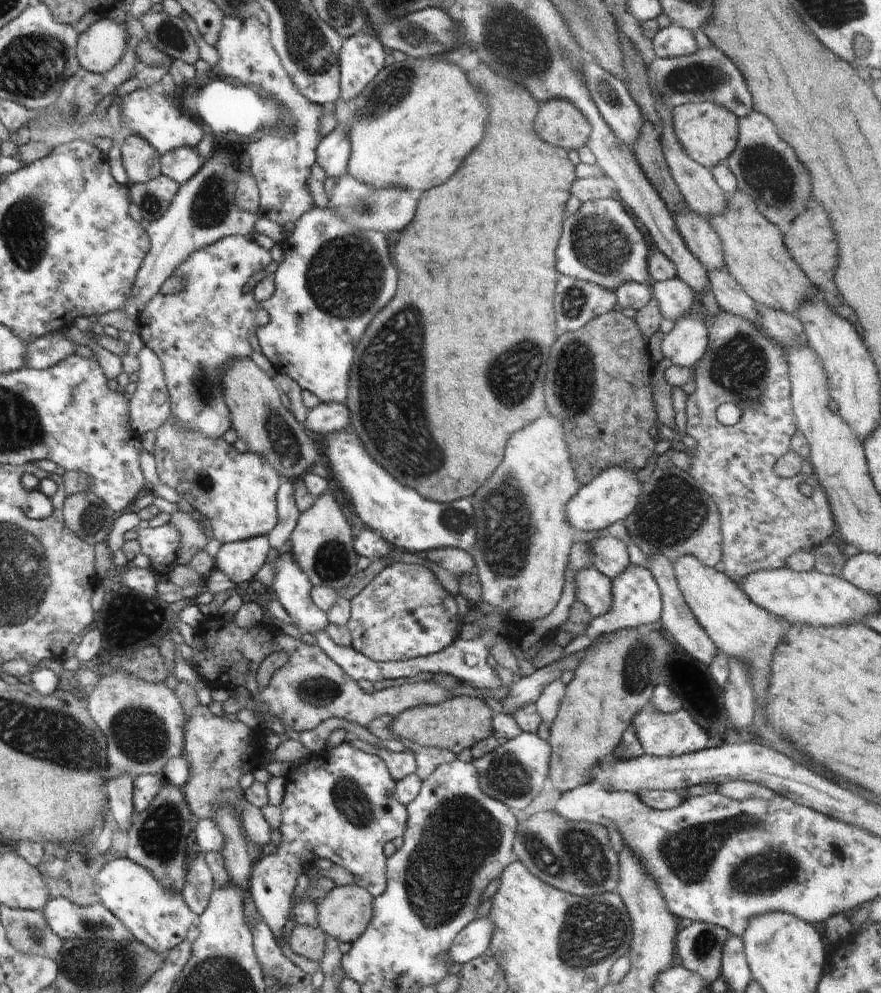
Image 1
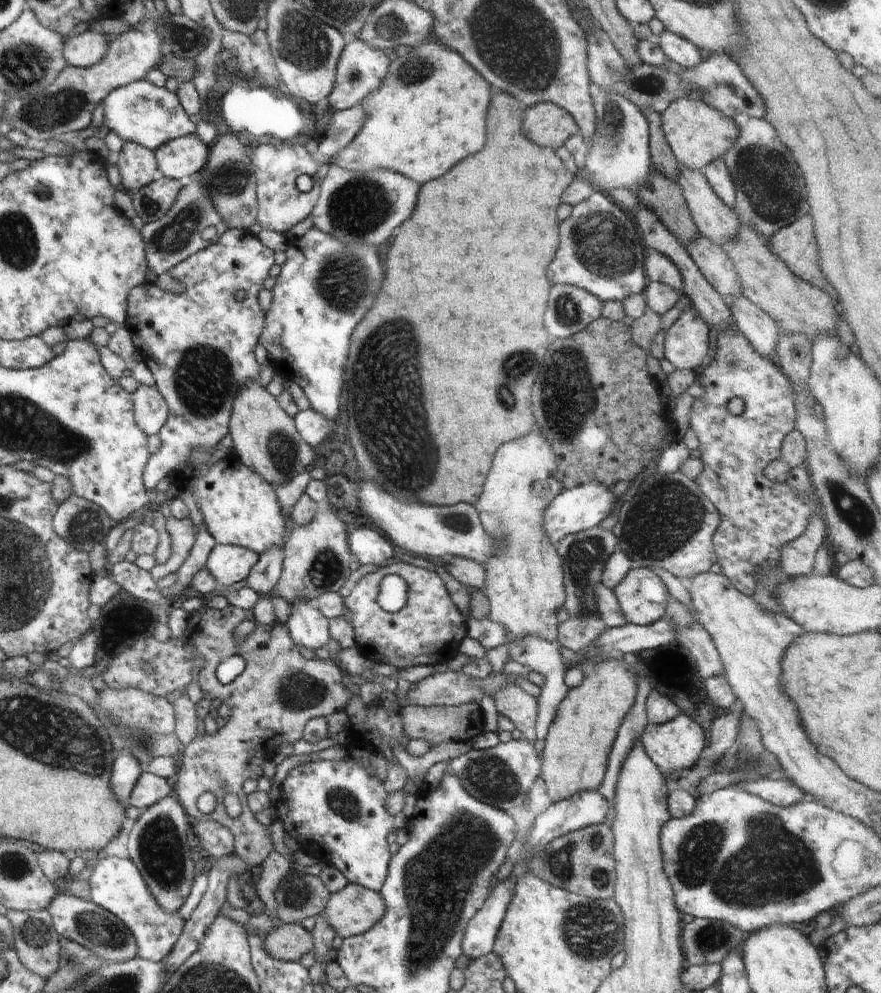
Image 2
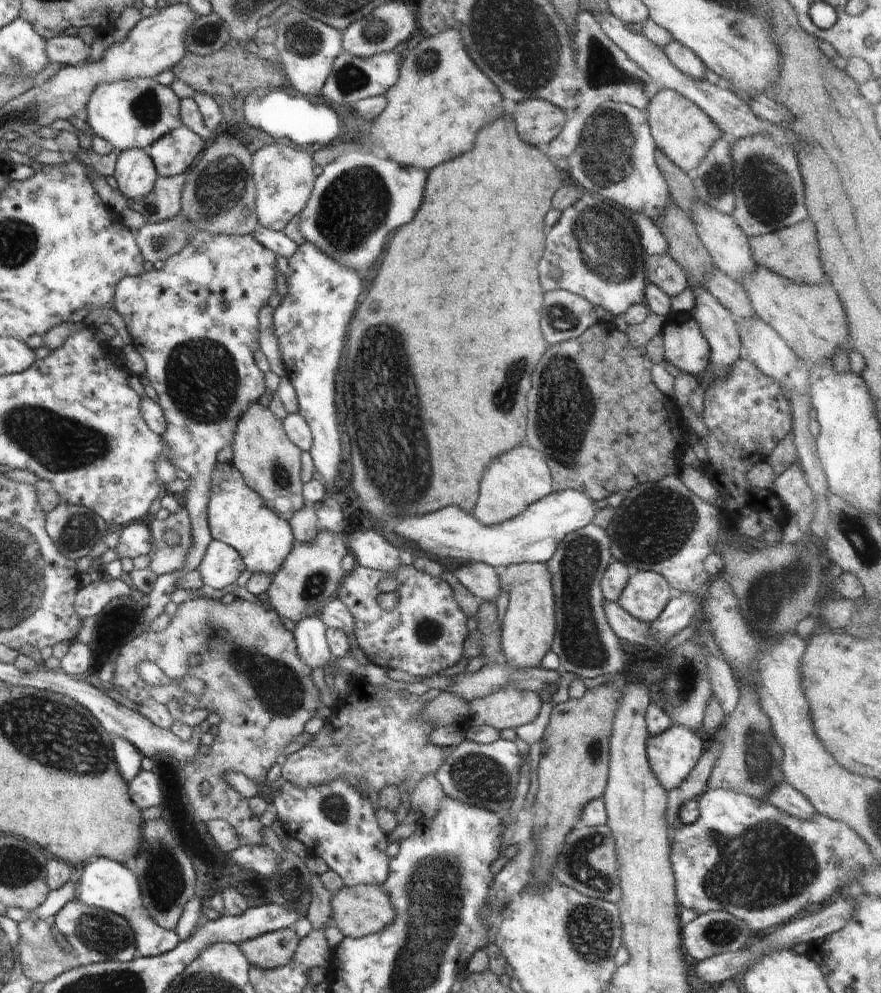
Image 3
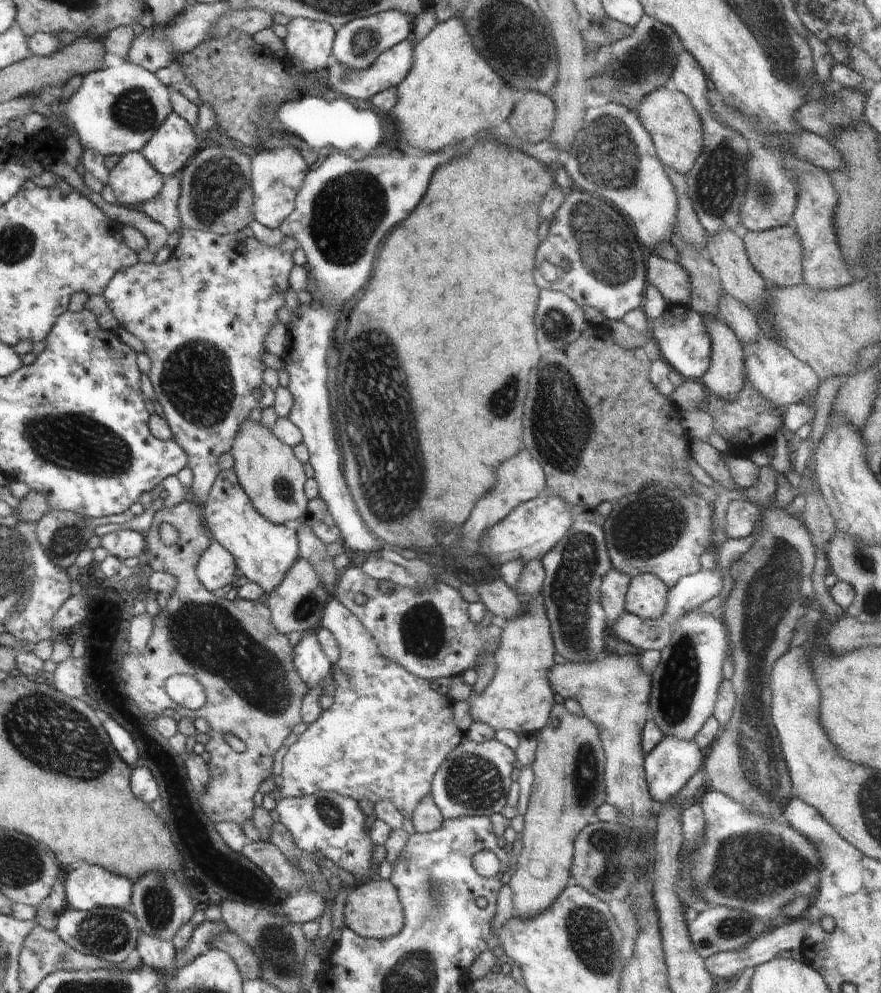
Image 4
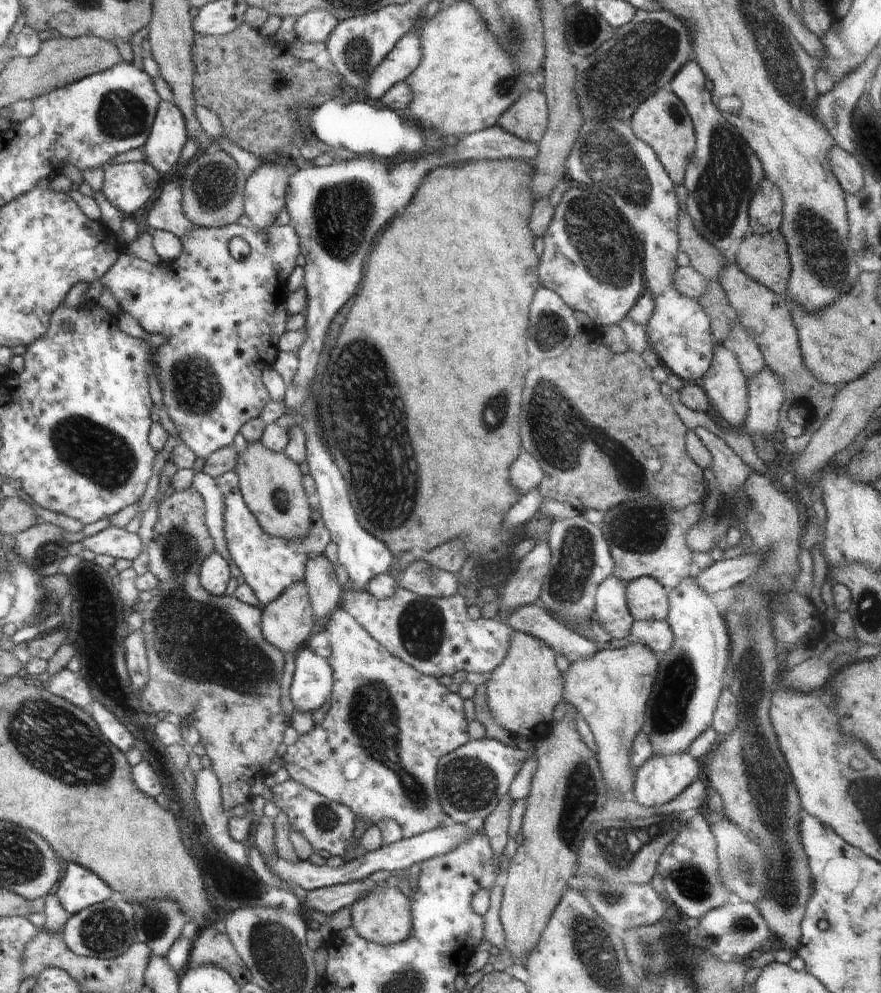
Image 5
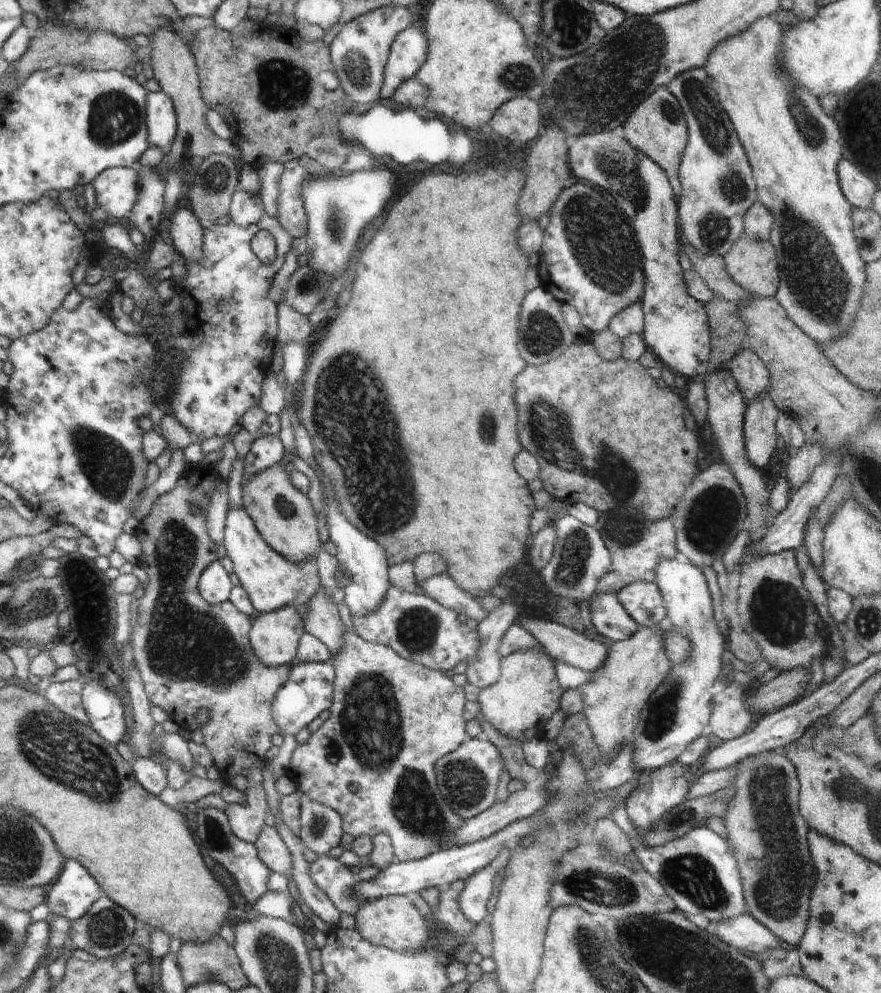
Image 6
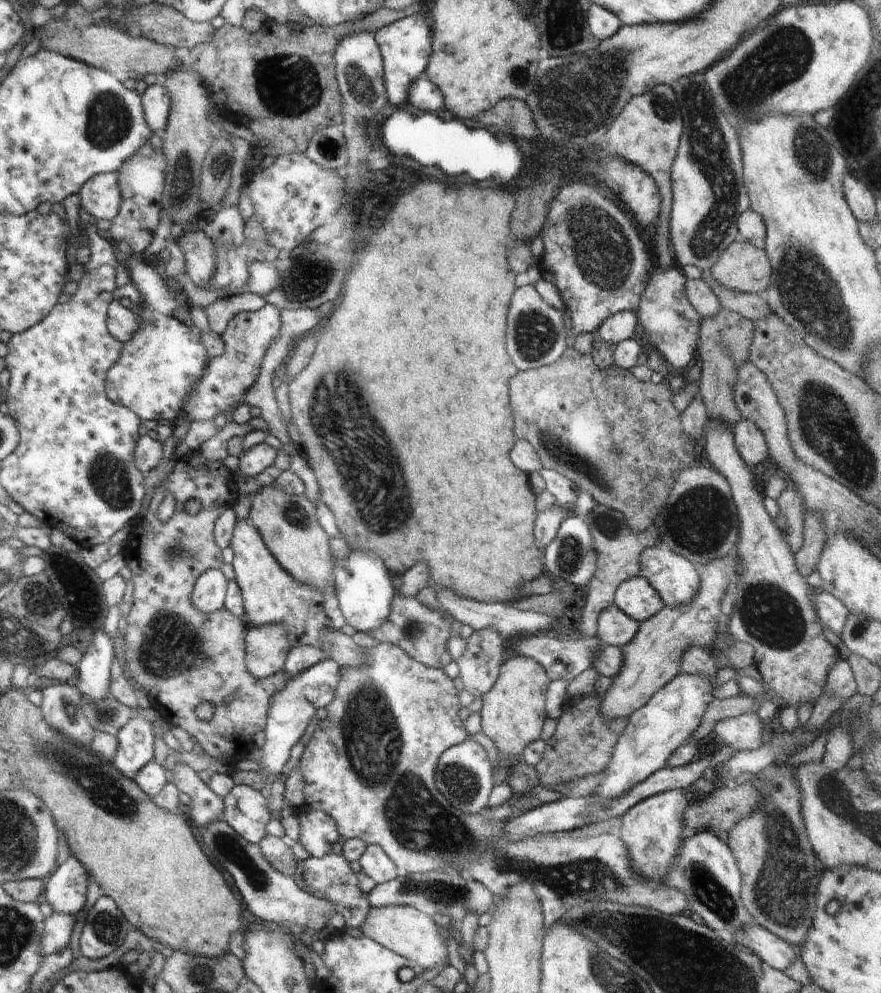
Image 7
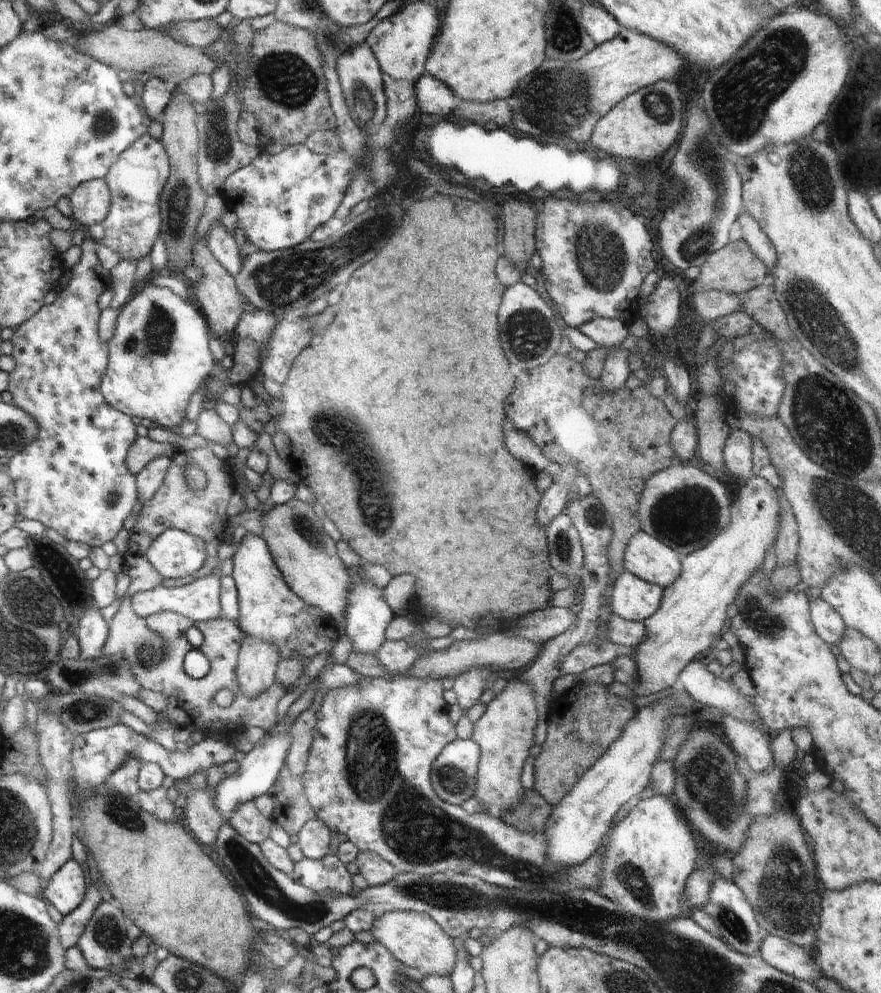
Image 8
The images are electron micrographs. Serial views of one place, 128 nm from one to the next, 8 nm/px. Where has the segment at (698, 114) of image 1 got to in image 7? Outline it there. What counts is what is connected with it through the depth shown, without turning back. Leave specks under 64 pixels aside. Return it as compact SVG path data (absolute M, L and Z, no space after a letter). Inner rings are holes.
M658 84L642 95L634 95L626 102L622 112L616 116L610 128L604 134L605 143L602 144L610 154L632 162L644 170L648 176L654 178L658 190L662 194L662 214L658 216L656 225L655 254L659 266L669 268L674 264L671 245L669 242L669 220L672 209L672 190L670 190L670 174L676 158L677 149L682 137L683 121L679 102L672 86Z

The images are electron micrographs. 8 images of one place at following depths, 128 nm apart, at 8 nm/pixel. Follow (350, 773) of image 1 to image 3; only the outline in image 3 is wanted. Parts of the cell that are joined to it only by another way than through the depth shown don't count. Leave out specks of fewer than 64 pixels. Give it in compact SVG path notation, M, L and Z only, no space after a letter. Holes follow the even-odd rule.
M334 779L305 787L286 782L278 790L273 805L287 834L300 840L310 855L320 856L342 878L344 886L382 886L387 879L390 860L386 854L387 835L377 823L369 797L362 796L348 781Z

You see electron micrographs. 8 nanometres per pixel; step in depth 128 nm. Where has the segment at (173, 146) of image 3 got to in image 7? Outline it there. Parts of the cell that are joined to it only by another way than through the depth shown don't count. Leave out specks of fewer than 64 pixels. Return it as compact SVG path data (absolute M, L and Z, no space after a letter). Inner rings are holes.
M152 85L142 94L142 106L145 107L146 122L153 134L164 139L166 124L170 113L171 99L164 86Z

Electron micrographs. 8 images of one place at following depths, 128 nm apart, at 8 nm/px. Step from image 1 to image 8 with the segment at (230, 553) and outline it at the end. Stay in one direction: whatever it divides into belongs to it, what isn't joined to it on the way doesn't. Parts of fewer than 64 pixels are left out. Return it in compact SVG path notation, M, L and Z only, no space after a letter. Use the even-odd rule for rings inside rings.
M208 575L202 578L194 579L188 586L182 588L162 588L162 586L153 588L150 592L135 594L131 598L131 605L137 615L143 617L156 614L160 610L174 610L194 622L201 623L211 621L222 617L220 604L221 578L217 575Z

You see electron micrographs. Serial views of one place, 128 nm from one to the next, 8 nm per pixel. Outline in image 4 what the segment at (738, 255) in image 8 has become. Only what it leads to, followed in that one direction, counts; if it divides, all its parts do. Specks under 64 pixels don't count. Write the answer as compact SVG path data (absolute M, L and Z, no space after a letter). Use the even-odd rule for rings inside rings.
M784 225L767 231L743 231L742 237L748 260L766 284L793 287L803 283L803 246L794 226Z

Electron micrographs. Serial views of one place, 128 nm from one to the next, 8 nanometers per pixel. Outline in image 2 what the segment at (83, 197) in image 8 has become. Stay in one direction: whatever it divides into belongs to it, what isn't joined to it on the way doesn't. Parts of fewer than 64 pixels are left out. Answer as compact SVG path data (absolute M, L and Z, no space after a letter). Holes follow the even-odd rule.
M125 142L121 151L114 156L114 161L120 169L123 190L131 194L163 176L155 152L137 142Z

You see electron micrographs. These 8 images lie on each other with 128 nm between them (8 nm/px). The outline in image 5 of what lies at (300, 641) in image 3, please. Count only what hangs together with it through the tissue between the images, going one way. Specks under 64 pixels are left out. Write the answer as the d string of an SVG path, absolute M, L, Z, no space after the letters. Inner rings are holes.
M302 646L296 652L290 699L295 709L312 712L331 695L334 684L332 667L327 659Z

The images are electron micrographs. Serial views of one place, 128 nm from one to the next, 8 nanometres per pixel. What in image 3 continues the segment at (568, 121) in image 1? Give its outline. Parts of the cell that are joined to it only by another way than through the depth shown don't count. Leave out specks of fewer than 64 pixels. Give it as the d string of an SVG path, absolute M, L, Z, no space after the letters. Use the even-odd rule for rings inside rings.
M526 99L516 104L517 134L532 146L544 146L558 136L567 121L564 110L544 99Z

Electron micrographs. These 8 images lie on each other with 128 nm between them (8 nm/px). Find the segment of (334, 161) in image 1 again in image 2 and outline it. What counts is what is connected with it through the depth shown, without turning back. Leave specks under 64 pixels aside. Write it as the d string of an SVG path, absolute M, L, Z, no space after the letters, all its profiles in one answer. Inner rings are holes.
M361 104L344 110L337 110L330 120L330 128L320 142L319 158L329 166L335 156L350 144L350 141L359 134L365 121L367 111Z

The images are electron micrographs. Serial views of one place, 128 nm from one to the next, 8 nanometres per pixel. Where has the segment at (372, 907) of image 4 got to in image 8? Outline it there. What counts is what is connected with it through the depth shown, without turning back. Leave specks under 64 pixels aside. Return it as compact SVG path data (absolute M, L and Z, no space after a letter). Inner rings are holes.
M405 910L382 913L371 931L399 961L418 968L426 975L450 974L455 967L457 950L454 939L426 913Z

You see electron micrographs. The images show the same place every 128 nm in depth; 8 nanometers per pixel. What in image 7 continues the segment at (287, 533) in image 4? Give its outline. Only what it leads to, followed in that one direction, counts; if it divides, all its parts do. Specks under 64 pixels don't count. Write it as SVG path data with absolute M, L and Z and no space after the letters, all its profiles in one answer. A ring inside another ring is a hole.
M238 519L235 524L234 537L230 544L234 551L235 582L242 592L244 604L244 622L249 626L279 624L286 628L286 640L290 648L298 646L325 645L326 634L331 630L331 620L324 611L322 592L312 586L296 582L286 570L279 566L274 556L268 551L258 530L246 519Z

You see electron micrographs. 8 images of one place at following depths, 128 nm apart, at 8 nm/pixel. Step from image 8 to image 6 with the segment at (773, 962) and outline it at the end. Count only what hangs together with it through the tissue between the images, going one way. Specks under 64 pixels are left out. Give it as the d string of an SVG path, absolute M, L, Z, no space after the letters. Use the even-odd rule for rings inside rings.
M747 910L742 914L737 914L733 918L722 919L717 923L711 924L716 927L716 935L727 945L741 950L751 956L765 957L772 956L782 959L785 951L780 947L780 941L763 924L760 924Z

